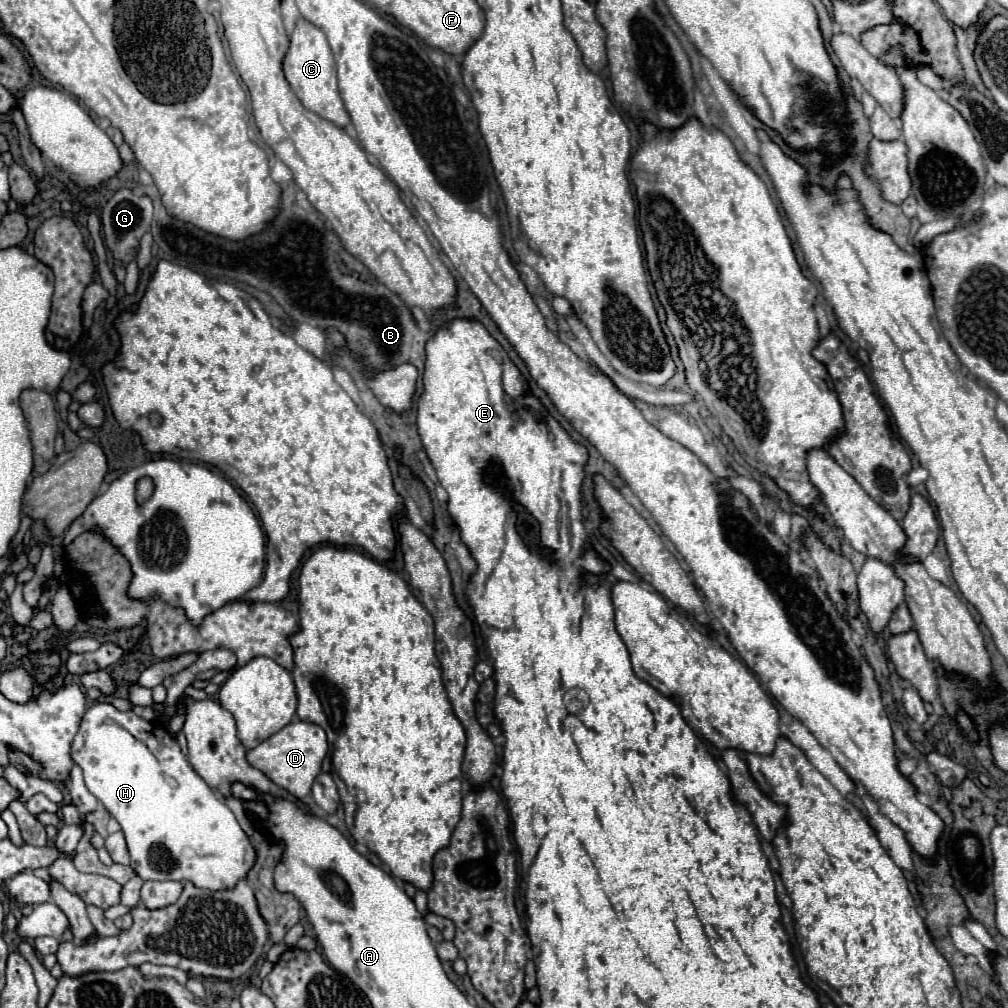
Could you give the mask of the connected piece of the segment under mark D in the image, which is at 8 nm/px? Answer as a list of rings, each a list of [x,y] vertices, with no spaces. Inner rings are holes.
[[[294,720],[286,728],[282,728],[274,736],[270,736],[268,740],[264,740],[256,748],[252,748],[246,758],[254,768],[262,770],[276,786],[290,792],[294,798],[302,800],[310,794],[312,784],[314,784],[316,776],[320,774],[326,754],[328,754],[326,732],[318,724]]]

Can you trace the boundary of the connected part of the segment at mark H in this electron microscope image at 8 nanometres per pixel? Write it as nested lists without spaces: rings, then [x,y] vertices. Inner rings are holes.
[[[94,702],[72,742],[72,760],[82,768],[86,788],[118,820],[126,836],[132,868],[142,880],[188,880],[198,888],[226,890],[246,878],[256,852],[230,808],[194,772],[178,742],[160,722],[138,718],[132,710],[118,712],[110,704]]]

